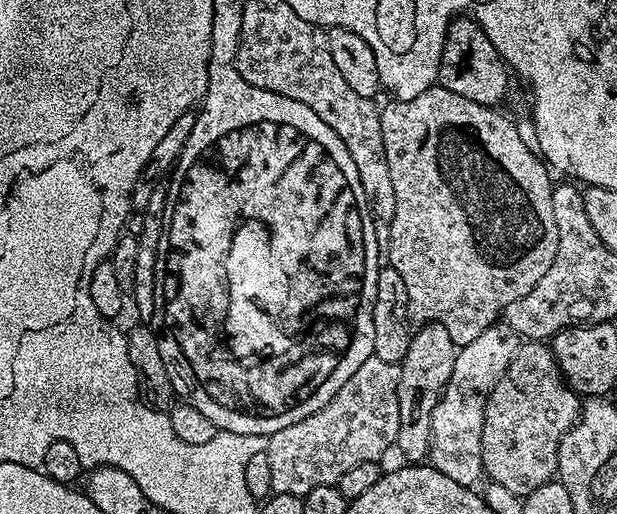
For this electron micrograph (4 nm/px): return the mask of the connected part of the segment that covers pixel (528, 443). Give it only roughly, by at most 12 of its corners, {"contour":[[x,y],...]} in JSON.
{"contour":[[521,342],[486,401],[484,475],[553,482],[581,396],[551,346]]}

